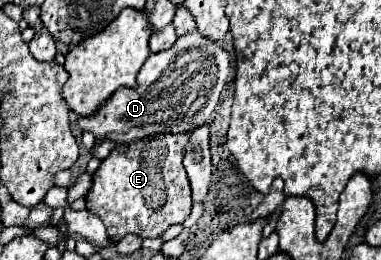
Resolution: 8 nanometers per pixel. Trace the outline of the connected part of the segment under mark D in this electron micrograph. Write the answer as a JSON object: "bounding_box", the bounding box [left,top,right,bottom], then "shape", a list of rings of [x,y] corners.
{"bounding_box":[78,30,234,144],"shape":[[[196,30],[188,32],[180,36],[172,48],[150,54],[138,72],[138,86],[122,86],[116,90],[116,94],[112,94],[92,118],[78,118],[78,128],[94,134],[96,140],[112,140],[116,144],[130,144],[160,132],[186,132],[212,120],[232,76],[234,52],[230,46],[230,34],[224,38],[224,46],[220,46]]]}

